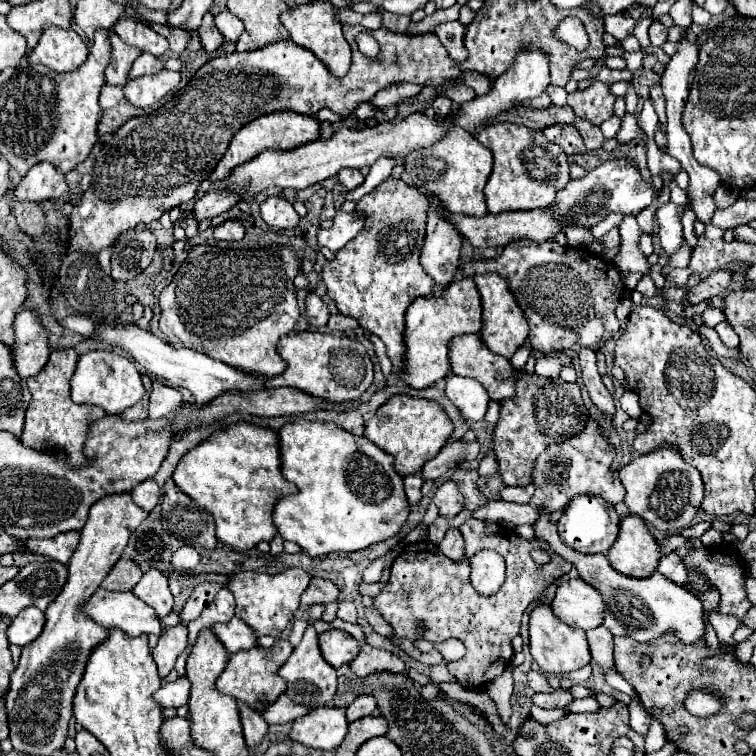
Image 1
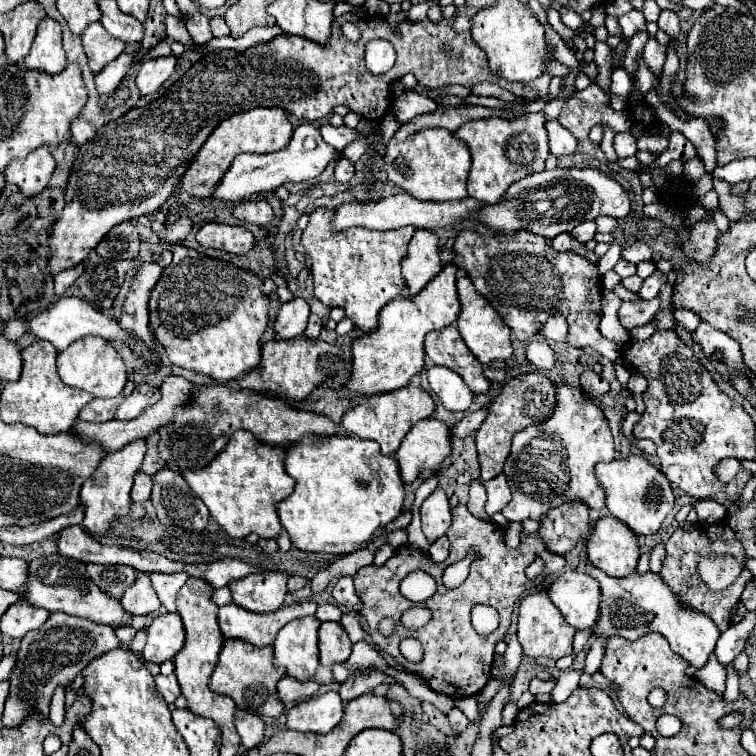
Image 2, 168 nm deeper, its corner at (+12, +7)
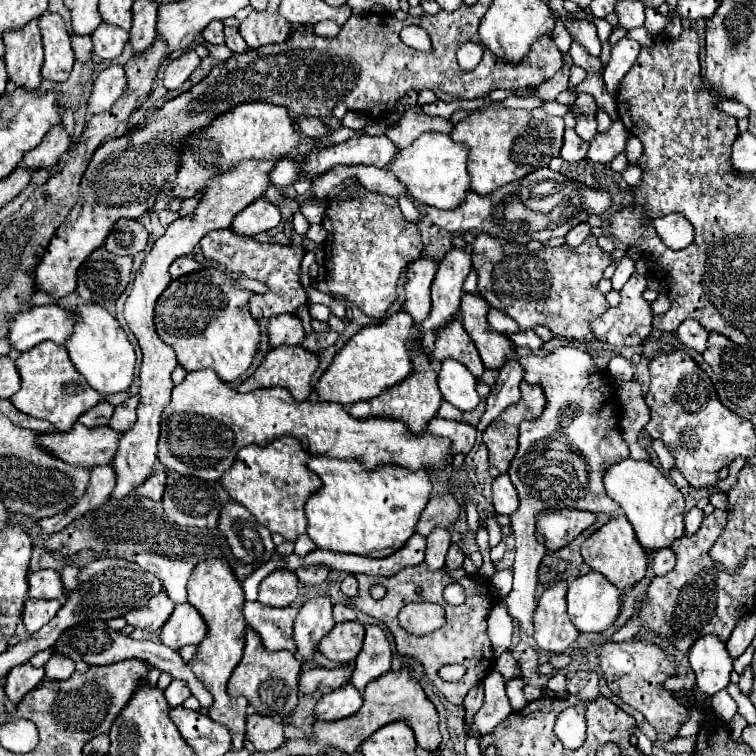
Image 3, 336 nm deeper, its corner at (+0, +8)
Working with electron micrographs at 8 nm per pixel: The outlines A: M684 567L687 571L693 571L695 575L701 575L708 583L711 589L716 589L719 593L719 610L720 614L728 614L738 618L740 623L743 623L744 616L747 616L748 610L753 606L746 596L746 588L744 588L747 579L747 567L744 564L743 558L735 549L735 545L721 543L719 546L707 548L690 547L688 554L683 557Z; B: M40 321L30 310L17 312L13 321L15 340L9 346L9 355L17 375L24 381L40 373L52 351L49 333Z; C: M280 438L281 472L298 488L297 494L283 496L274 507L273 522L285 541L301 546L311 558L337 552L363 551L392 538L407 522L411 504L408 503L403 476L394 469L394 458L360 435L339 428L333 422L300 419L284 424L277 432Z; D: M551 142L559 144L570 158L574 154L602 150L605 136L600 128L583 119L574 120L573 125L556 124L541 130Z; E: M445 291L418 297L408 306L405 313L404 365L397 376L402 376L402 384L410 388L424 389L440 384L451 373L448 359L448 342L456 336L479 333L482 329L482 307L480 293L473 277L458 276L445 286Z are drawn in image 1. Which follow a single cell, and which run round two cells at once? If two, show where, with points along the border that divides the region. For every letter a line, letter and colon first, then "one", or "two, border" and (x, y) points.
A: one
B: one
C: one
D: two, border (573, 125), (581, 138), (587, 150)
E: one

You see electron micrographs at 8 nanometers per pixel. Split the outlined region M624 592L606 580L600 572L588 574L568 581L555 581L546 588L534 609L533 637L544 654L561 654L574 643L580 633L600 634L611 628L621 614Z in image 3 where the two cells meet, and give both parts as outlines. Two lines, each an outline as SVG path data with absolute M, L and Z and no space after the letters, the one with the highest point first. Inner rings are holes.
M600 572L588 574L570 580L567 590L567 612L574 627L583 634L600 634L611 628L621 614L624 592L606 580Z
M555 581L546 588L540 598L538 598L538 604L534 609L533 620L533 637L538 644L538 648L544 652L544 654L561 654L567 651L568 646L574 643L580 631L572 624L568 612L567 612L567 590L569 587L568 581Z

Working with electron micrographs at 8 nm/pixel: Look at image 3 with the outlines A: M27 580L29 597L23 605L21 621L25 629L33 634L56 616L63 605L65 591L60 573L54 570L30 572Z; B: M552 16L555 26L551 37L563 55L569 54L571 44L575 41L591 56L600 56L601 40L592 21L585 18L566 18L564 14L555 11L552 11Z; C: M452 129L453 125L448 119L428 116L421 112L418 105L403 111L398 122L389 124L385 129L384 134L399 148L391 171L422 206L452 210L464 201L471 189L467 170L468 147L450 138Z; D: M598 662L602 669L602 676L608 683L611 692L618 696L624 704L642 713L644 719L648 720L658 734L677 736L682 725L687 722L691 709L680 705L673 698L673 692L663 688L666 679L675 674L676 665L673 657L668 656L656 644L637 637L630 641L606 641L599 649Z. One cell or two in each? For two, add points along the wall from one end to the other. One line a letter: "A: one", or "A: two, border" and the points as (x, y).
A: two, border (29, 597), (57, 599), (61, 602)
B: two, border (554, 20), (558, 18), (561, 21), (573, 40)
C: two, border (448, 135), (443, 132), (428, 131), (421, 133), (405, 147), (399, 149)
D: one

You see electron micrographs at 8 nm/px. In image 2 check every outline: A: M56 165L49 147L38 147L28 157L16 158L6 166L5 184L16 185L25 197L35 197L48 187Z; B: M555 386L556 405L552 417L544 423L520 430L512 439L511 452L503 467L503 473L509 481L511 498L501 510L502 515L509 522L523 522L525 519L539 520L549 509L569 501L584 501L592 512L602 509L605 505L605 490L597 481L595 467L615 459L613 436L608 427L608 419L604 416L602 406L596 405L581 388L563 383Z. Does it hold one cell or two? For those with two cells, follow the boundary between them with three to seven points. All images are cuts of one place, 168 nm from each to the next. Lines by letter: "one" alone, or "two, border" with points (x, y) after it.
A: one
B: one

